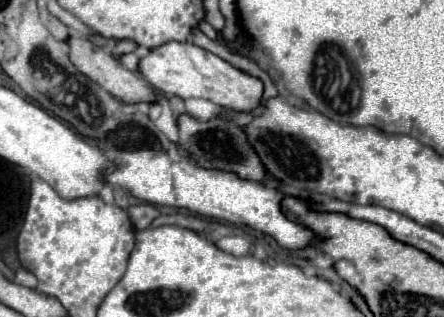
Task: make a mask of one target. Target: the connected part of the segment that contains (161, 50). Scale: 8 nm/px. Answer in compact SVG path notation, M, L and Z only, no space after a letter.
M167 42L149 52L147 58L141 60L139 70L143 78L163 90L165 94L187 98L205 98L219 108L235 110L235 112L253 112L261 106L263 98L263 82L247 72L231 66L223 58L213 52L207 52L193 42Z

